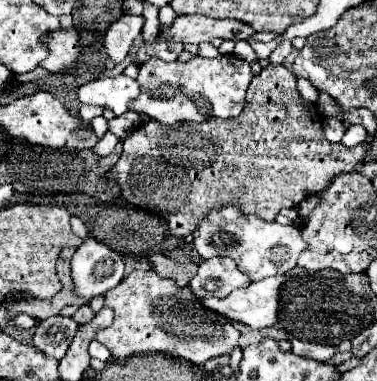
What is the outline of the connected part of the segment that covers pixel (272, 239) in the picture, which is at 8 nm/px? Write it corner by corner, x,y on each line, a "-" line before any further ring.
228,205
222,209
214,209
202,221
200,229
194,233
194,247
200,257
210,259
216,255
226,255
236,261
240,271
244,271
252,281
260,281
266,277
288,273
296,267
298,257
304,253
304,239
300,229
294,225
280,225
272,221
264,221
256,215
244,215
236,205

